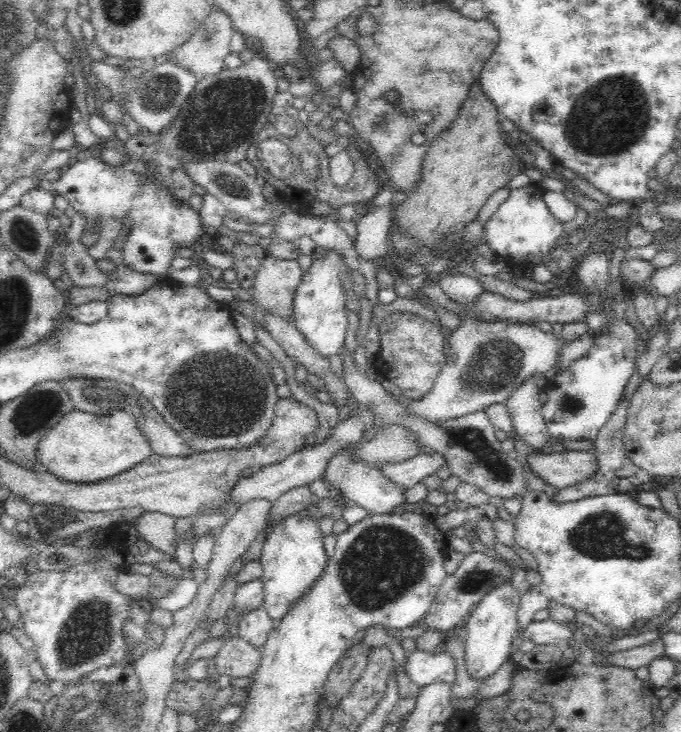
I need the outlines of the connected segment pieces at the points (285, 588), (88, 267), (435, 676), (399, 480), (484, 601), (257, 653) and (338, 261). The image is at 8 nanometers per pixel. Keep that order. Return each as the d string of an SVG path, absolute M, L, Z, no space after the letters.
M304 510L276 521L267 530L259 561L263 568L263 607L271 619L282 618L324 572L329 557L324 552L323 538L318 521Z
M66 234L56 236L56 240L63 242L64 271L74 285L102 287L108 282L108 273L95 267L95 260L87 253L86 246L81 242L70 243Z
M415 649L408 654L408 662L402 669L403 674L421 688L432 682L446 682L452 687L456 681L455 661L444 649L432 653Z
M420 452L411 459L400 464L384 464L379 470L397 486L408 489L421 482L425 476L434 475L441 467L448 466L446 465L448 461L437 452L431 455Z
M510 581L503 582L484 595L477 606L466 618L467 638L465 642L466 669L468 675L478 681L492 676L503 663L506 663L511 654L512 639L518 626L517 610L520 604L520 594L512 587Z
M230 637L214 657L216 667L221 674L230 677L250 677L259 668L262 652L242 637Z
M328 251L322 260L313 260L311 268L303 274L292 302L292 322L297 330L304 334L306 341L318 355L326 358L343 348L349 325L346 315L346 309L349 306L342 281L340 281L340 276L344 272L350 273L350 270L342 256L338 252Z

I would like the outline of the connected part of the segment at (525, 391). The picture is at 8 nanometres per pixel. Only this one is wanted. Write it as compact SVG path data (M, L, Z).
M536 374L522 382L522 385L508 396L505 405L517 435L531 450L546 451L551 436L541 413L540 389L537 387L541 376L542 374Z

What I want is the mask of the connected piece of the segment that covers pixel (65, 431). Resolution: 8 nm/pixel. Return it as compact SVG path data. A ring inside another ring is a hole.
M74 409L64 414L60 422L44 434L44 438L40 440L36 448L37 462L44 465L48 469L47 472L70 482L93 483L121 474L147 460L148 456L153 453L148 438L142 434L136 422L136 417L126 411L114 411L114 414L110 416L94 416L90 412Z

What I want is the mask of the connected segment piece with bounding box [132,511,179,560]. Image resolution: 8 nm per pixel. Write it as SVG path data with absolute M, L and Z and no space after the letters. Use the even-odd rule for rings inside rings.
M144 511L132 523L146 543L164 551L176 560L175 552L179 541L176 540L174 519L175 517L161 512Z

